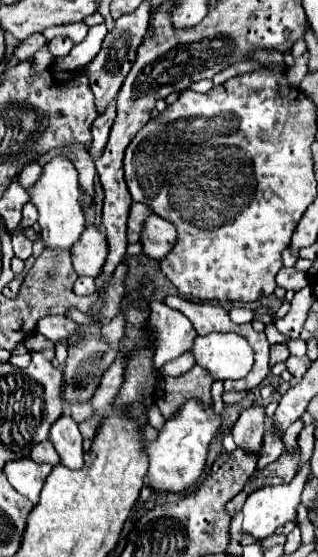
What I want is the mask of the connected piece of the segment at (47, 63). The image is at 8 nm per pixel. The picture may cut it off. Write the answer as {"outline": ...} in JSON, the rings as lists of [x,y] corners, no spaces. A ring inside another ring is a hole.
{"outline":[[[44,45],[44,47],[34,55],[34,71],[38,73],[38,71],[44,71],[44,69],[50,69],[50,67],[52,67],[52,61],[54,61],[54,57],[52,57],[52,53],[48,51],[48,45]]]}

